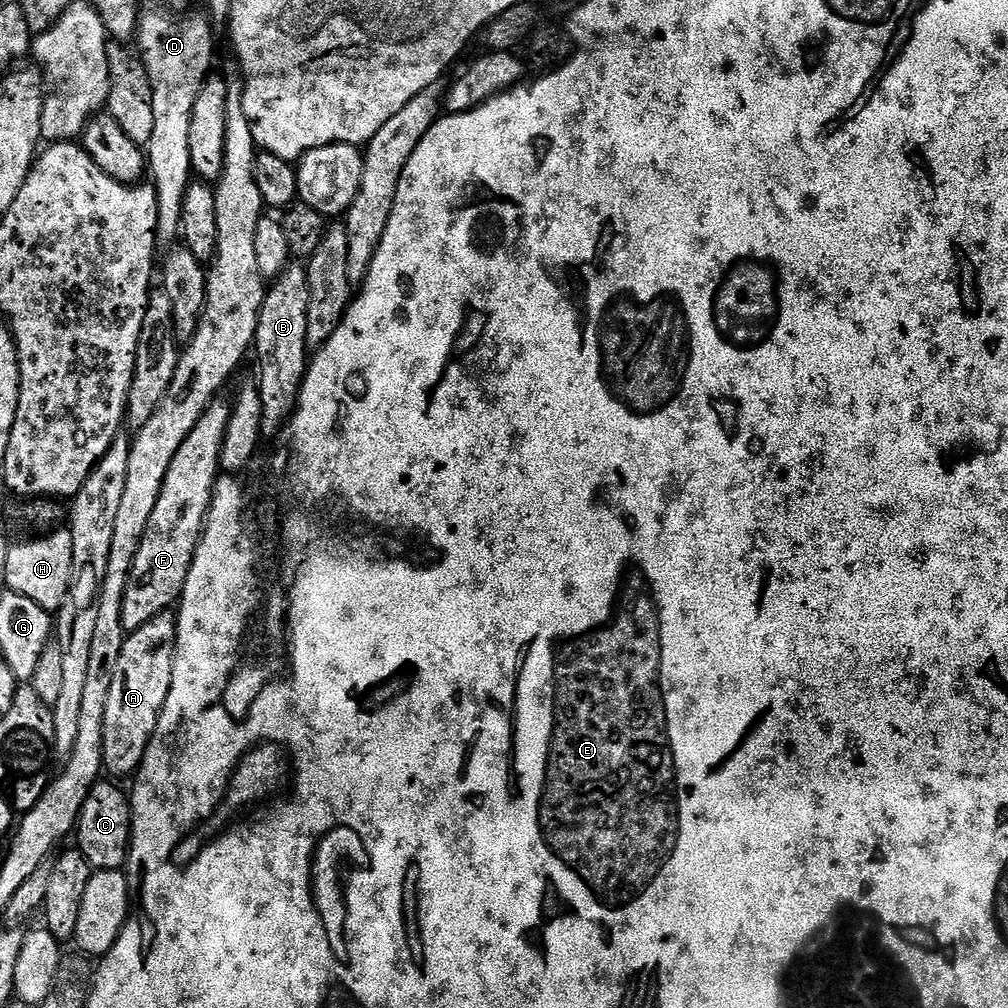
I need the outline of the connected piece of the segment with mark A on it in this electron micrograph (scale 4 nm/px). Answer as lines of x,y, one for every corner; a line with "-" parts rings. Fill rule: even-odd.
171,611
158,614
146,622
146,626
138,626
138,630
127,633
124,645
118,654
118,662
110,669
110,690
106,694
106,706
102,718
102,762
103,771
109,777
131,777
144,761
144,752
148,749
150,738
158,726
158,718
166,698
170,694
170,682
174,670
174,654
176,653
176,617

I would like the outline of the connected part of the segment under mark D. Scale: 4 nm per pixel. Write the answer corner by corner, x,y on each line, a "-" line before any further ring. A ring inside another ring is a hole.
172,10
155,11
141,11
138,41
154,90
154,134
150,134
150,142
146,146
146,168
158,202
156,239
161,245
168,246
175,241
172,239
180,236
182,202
194,180
190,162
190,114
194,112
194,98
198,98
198,90
202,90
213,71
214,29
204,14
184,16
188,14
177,14

